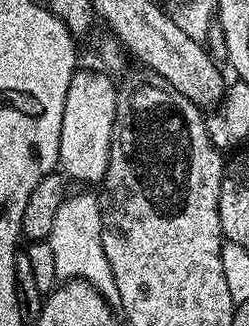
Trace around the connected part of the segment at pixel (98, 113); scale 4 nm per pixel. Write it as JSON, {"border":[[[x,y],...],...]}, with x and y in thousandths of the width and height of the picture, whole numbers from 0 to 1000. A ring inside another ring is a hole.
{"border":[[[317,206],[289,230],[257,304],[257,365],[241,377],[245,528],[285,558],[378,555],[402,561],[434,525],[434,475],[450,451],[450,390],[466,377],[474,261],[438,221],[406,209]]]}

